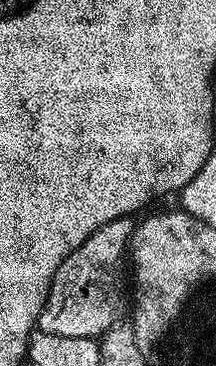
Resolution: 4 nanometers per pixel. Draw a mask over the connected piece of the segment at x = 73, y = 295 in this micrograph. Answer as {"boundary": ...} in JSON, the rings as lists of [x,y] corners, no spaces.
{"boundary":[[[118,218],[105,228],[97,228],[81,248],[74,250],[57,268],[55,279],[51,285],[51,291],[47,302],[37,323],[38,329],[53,336],[81,336],[82,338],[103,337],[103,333],[111,330],[122,318],[123,309],[128,309],[129,298],[123,295],[123,262],[125,266],[125,255],[129,250],[129,243],[132,234],[135,233],[136,223],[131,218]]]}

